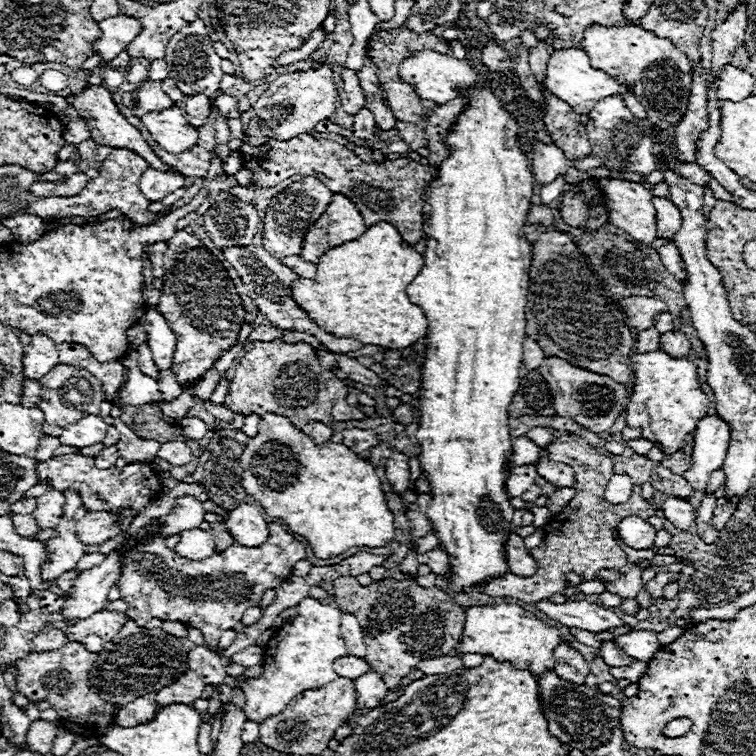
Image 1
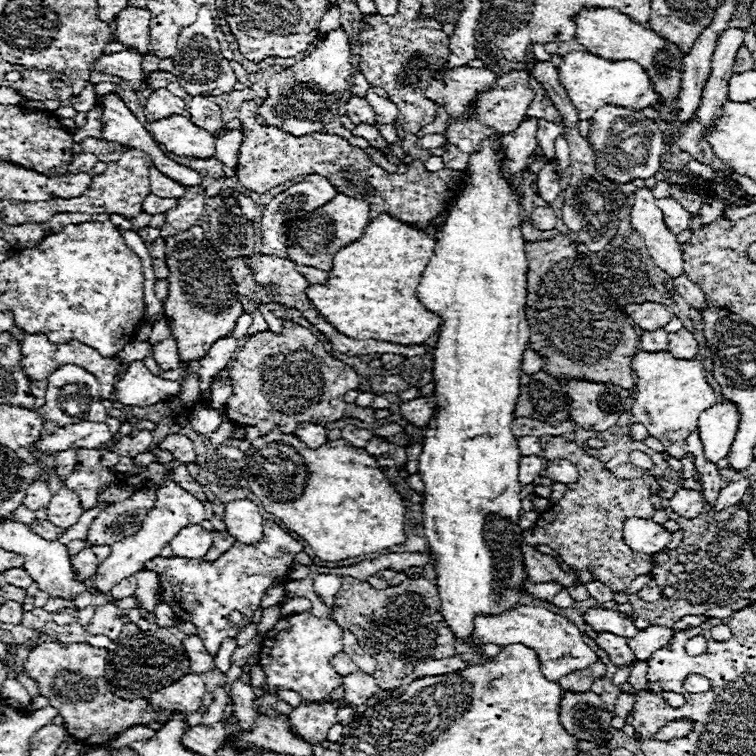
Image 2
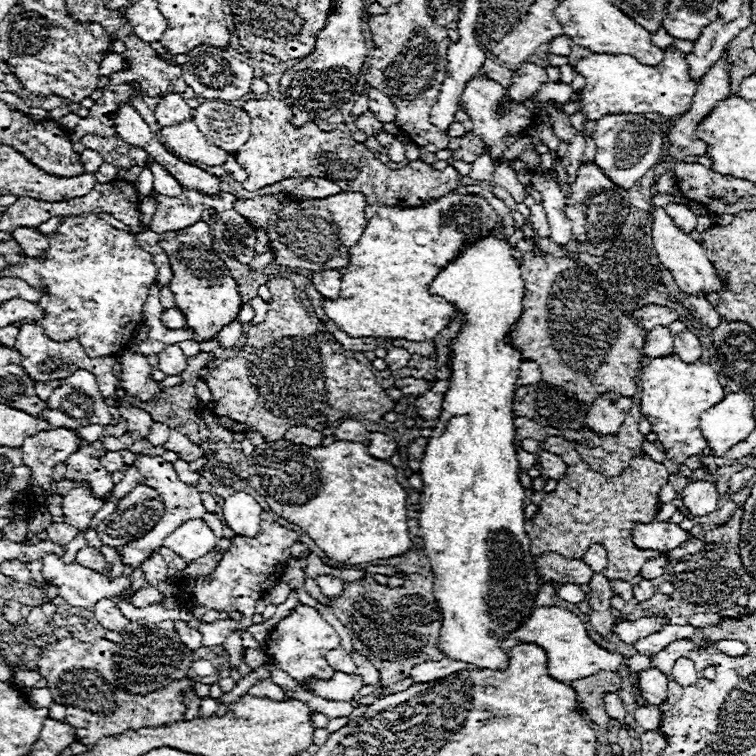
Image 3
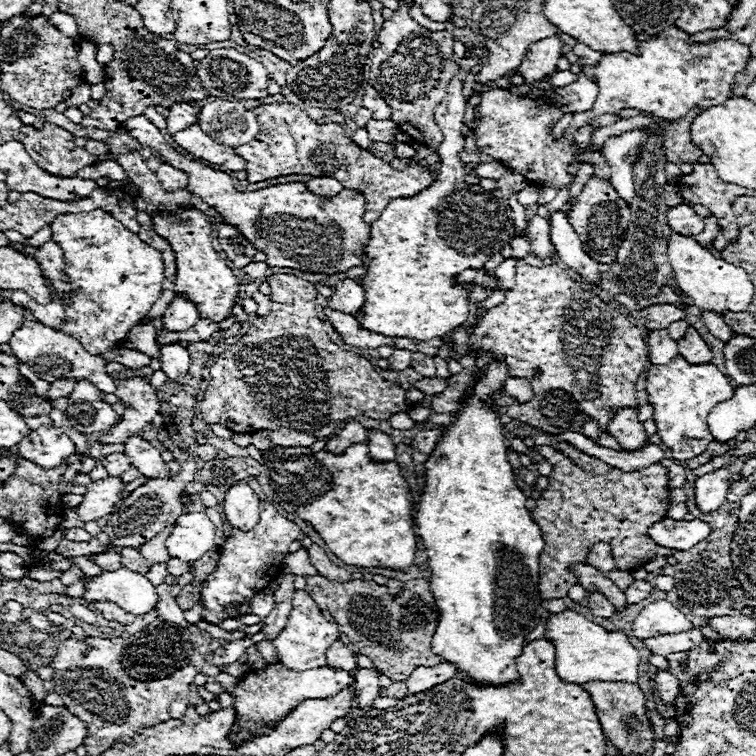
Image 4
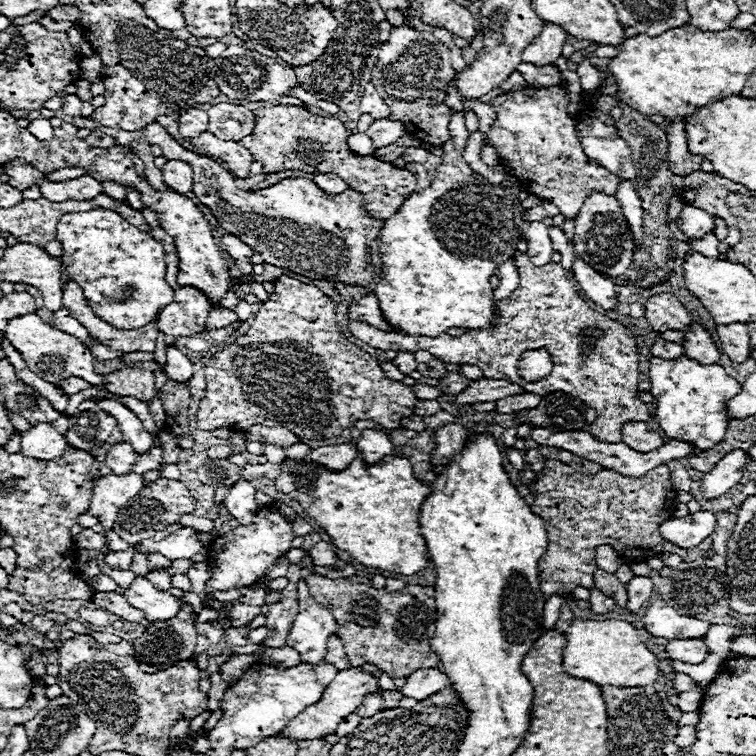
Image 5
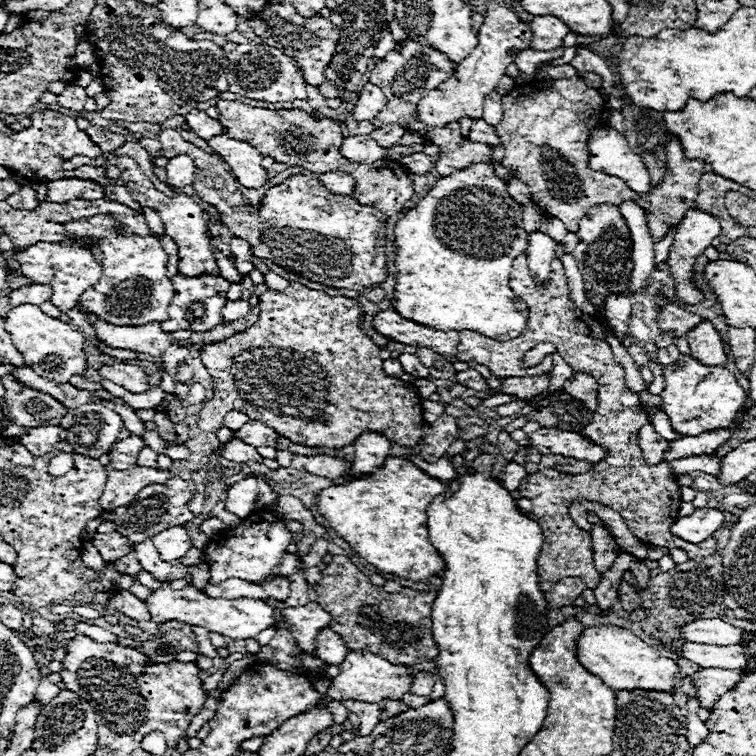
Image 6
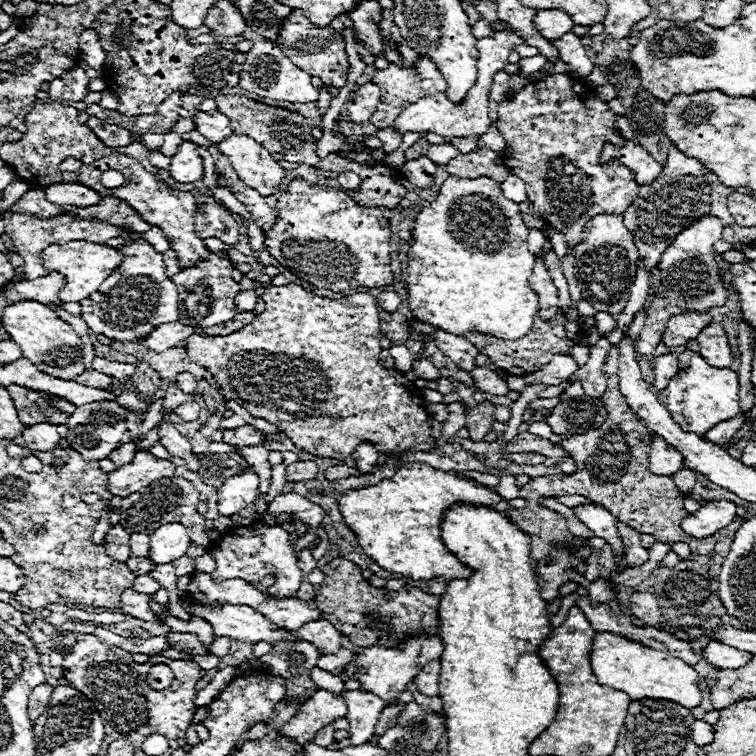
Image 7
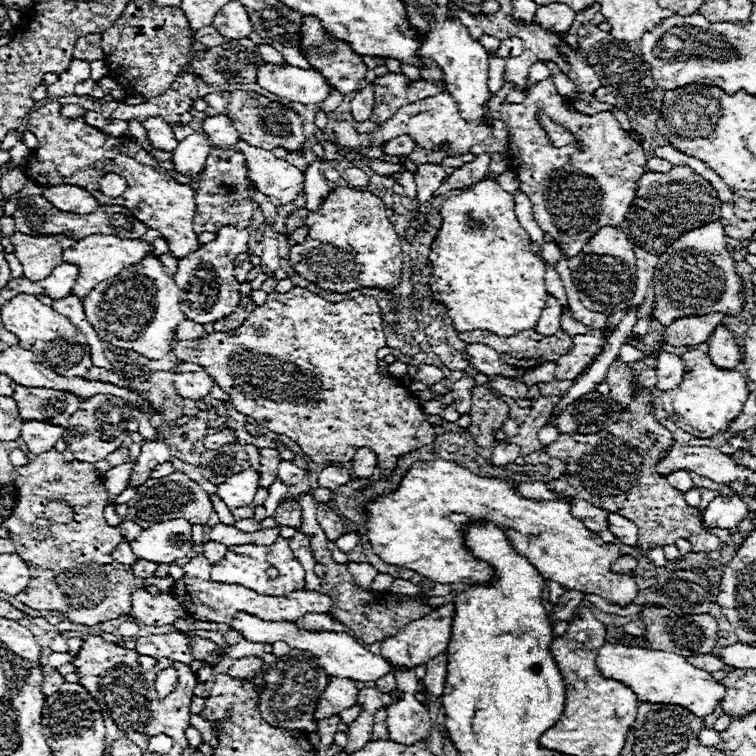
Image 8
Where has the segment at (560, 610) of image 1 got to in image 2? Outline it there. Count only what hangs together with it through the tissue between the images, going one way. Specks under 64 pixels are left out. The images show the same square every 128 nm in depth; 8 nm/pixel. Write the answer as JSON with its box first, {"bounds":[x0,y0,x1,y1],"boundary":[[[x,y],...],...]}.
{"bounds":[582,608,638,638],"boundary":[[[588,608],[582,614],[584,622],[592,626],[596,632],[612,632],[622,638],[632,638],[638,634],[638,628],[634,626],[632,620],[622,618],[616,610],[606,610],[606,608]]]}

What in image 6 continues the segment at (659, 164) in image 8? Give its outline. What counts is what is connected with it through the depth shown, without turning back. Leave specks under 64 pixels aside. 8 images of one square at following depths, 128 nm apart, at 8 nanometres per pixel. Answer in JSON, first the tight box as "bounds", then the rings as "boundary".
{"bounds":[588,126,650,194],"boundary":[[[596,126],[588,138],[590,168],[622,178],[636,194],[646,194],[650,190],[650,176],[642,158],[634,154],[624,138],[614,128]]]}

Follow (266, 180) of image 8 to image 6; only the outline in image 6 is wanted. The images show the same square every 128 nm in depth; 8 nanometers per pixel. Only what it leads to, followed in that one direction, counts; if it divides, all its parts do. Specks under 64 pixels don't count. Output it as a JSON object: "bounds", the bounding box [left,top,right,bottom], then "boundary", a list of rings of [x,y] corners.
{"bounds":[206,134,268,188],"boundary":[[[220,134],[220,136],[208,138],[206,144],[216,154],[220,154],[224,162],[228,162],[232,174],[238,178],[242,186],[260,188],[268,180],[266,170],[260,166],[262,154],[258,154],[254,146],[250,146],[248,142],[240,142],[226,134]]]}

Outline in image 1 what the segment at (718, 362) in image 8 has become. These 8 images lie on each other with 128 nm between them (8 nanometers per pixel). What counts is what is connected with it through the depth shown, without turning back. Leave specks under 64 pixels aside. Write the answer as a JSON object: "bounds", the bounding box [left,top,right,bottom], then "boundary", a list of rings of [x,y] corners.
{"bounds":[660,330,690,358],"boundary":[[[670,330],[660,336],[660,350],[670,354],[672,358],[684,358],[690,354],[690,342],[680,330]]]}

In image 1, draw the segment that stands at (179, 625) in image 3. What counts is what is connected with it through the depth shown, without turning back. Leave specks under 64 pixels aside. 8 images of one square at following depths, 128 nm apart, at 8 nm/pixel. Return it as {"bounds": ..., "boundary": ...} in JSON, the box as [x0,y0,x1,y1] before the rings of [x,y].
{"bounds":[188,646,226,686],"boundary":[[[194,646],[188,654],[188,664],[190,668],[202,678],[204,684],[212,684],[212,686],[218,686],[222,684],[226,672],[224,672],[224,666],[220,662],[220,656],[204,646]]]}

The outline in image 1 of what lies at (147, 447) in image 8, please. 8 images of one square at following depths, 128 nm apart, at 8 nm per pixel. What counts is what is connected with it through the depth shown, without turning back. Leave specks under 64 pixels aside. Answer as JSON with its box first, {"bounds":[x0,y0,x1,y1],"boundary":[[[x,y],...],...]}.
{"bounds":[32,490,64,528],"boundary":[[[48,490],[36,498],[36,510],[32,512],[40,528],[54,528],[62,516],[64,494],[58,490]]]}

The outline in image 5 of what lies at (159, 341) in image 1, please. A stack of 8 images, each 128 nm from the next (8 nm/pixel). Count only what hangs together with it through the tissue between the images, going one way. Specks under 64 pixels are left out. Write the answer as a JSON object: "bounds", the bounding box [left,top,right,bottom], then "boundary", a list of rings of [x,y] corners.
{"bounds":[164,346,194,382],"boundary":[[[168,346],[164,370],[166,370],[168,378],[174,378],[174,382],[186,382],[194,374],[194,364],[176,346]]]}

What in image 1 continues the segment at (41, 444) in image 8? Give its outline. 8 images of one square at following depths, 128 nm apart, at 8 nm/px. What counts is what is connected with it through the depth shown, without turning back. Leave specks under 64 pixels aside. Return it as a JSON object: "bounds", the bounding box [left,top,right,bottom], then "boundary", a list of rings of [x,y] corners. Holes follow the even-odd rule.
{"bounds":[10,414,108,514],"boundary":[[[90,414],[86,418],[78,420],[76,424],[66,426],[60,436],[60,442],[66,446],[78,446],[78,448],[92,446],[92,444],[98,444],[104,440],[106,430],[108,430],[108,424],[104,422],[104,418]],[[36,498],[18,500],[14,506],[10,506],[10,514],[30,514],[36,508]]]}

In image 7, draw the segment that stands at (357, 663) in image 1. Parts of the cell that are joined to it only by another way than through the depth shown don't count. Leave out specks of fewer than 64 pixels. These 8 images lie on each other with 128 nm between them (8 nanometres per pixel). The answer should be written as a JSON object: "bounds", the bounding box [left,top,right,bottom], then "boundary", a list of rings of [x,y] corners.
{"bounds":[292,620,342,654],"boundary":[[[326,620],[308,622],[306,626],[298,628],[292,634],[312,642],[320,654],[336,654],[342,648],[342,634]]]}

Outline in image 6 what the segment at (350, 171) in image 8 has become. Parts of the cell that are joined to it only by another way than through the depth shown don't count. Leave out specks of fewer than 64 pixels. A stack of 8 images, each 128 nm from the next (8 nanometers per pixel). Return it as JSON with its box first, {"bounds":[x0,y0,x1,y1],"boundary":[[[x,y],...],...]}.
{"bounds":[318,172,354,194],"boundary":[[[330,172],[330,174],[320,174],[318,176],[322,180],[322,184],[332,192],[332,194],[352,194],[354,188],[354,178],[350,178],[348,174],[342,172]]]}

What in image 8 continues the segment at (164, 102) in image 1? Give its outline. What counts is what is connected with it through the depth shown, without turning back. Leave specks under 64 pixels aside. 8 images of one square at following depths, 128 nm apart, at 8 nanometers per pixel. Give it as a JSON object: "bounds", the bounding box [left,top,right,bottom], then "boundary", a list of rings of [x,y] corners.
{"bounds":[202,114,238,146],"boundary":[[[218,114],[218,116],[208,116],[204,122],[202,122],[202,130],[204,134],[210,138],[210,142],[214,146],[232,146],[238,142],[238,132],[232,124],[232,120],[224,114]]]}

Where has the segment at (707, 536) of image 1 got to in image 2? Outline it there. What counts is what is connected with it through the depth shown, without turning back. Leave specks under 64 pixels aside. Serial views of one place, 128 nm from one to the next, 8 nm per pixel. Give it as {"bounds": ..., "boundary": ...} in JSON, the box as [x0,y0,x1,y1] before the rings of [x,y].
{"bounds":[630,352,720,506],"boundary":[[[638,352],[632,358],[632,370],[636,372],[636,392],[634,392],[634,404],[630,408],[630,422],[632,424],[644,424],[648,428],[648,434],[658,438],[664,446],[664,450],[680,460],[684,454],[692,452],[696,456],[696,470],[704,476],[706,488],[702,490],[704,500],[708,506],[714,506],[718,494],[720,494],[720,472],[716,470],[716,464],[710,464],[704,460],[702,442],[698,436],[698,418],[704,410],[716,404],[716,394],[708,386],[704,378],[702,362],[698,360],[678,360],[670,352]]]}

